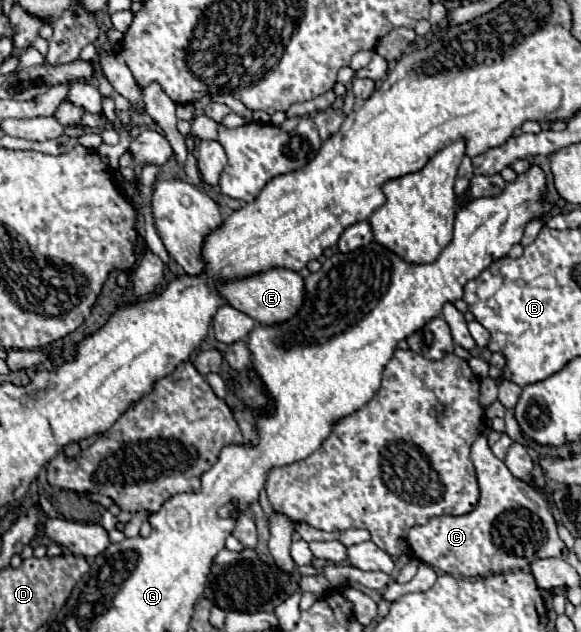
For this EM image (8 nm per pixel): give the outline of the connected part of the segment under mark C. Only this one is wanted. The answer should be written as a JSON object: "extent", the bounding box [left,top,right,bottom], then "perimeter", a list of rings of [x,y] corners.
{"extent":[408,434,564,576],"perimeter":[[[482,434],[474,444],[470,458],[476,466],[480,484],[478,506],[464,516],[438,516],[424,526],[414,526],[408,534],[412,554],[452,576],[486,576],[488,572],[506,572],[526,568],[538,558],[562,556],[564,542],[558,536],[554,516],[546,500],[530,484],[510,474],[506,464],[492,454],[488,438]]]}

